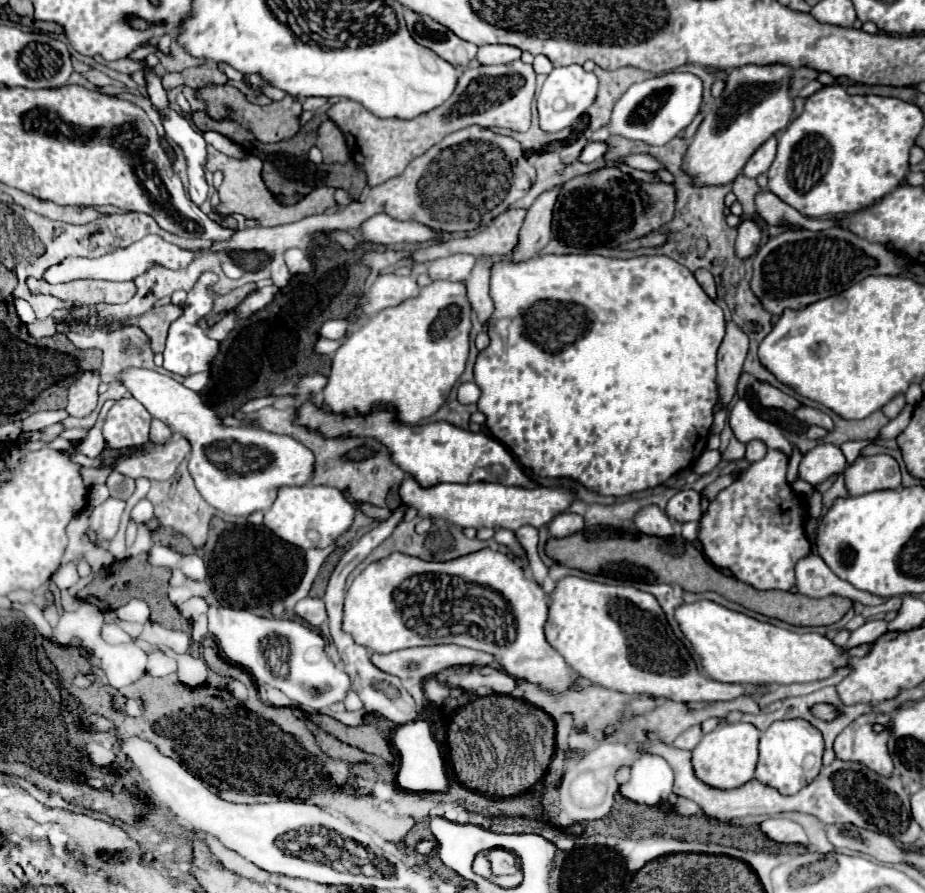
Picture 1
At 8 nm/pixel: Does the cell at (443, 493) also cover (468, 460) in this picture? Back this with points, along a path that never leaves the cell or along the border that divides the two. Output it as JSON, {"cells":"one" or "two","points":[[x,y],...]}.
{"cells":"two","points":[[407,475],[413,476],[422,488],[433,488],[443,483],[473,484],[487,481],[505,485],[518,485],[529,489],[541,486]]}

